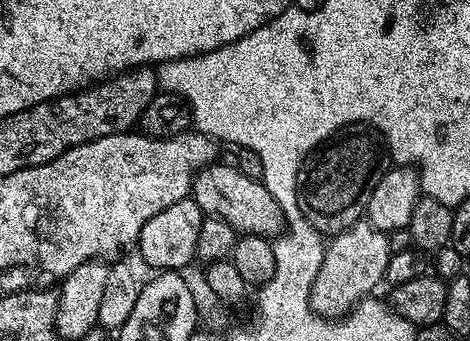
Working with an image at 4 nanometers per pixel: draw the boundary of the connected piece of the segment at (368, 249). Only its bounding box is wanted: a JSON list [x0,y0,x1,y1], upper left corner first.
[310,219,392,318]

